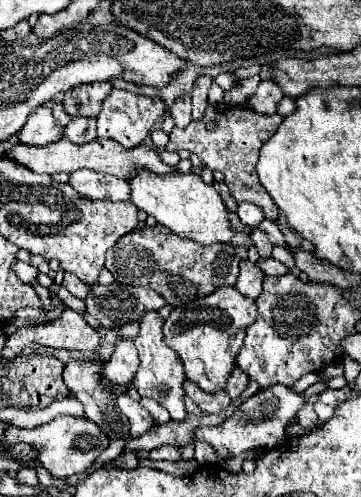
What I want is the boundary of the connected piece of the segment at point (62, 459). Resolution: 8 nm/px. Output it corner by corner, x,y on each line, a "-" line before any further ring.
58,416
52,422
42,424
34,430
12,426
12,430
8,430
8,438
4,438
2,444
16,444
16,442
30,444
32,450
38,450
36,462
40,462
42,468
46,468
52,474
52,478
64,480
72,474
84,472
100,456
100,452
104,452
108,448
110,438
102,432
92,432
92,428
94,428
94,424
88,418

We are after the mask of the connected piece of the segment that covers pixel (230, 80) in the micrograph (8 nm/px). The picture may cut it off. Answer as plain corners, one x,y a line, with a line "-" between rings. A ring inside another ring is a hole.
220,74
220,76
216,76
214,82
224,90
232,90
232,88
236,88
240,84
240,78
234,76
234,74

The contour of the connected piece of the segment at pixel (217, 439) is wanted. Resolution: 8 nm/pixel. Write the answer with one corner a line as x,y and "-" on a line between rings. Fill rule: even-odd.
288,386
264,388
256,396
248,398
222,426
196,428
196,438
208,442
216,450
218,458
240,456
256,446
276,448
276,446
280,446
280,442
286,440
286,432
284,432
286,422
290,418
294,418
300,408
302,408
302,396
292,392
292,388
288,388

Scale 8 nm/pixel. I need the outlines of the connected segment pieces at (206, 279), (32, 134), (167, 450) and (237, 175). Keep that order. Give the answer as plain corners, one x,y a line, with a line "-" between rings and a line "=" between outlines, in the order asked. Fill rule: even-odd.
160,224
132,230
130,234
122,236
106,254
106,268
116,278
118,284
152,288
160,296
168,298
168,304
172,306
180,306
180,302
192,302
196,298
204,298
212,294
212,290
216,288
234,286
234,284
238,286
240,294
256,300
262,290
264,274
254,262
244,260
238,276
238,264
240,258
234,246
224,246
224,244
196,246
196,242
188,238
180,238
178,234
174,234
172,230
=
40,106
40,110
34,110
34,114
28,118
24,128
18,134
20,144
30,146
46,146
62,136
62,130
56,126
52,110
48,106
=
166,444
166,446
154,448
154,450
150,452
150,458
152,458
152,460
170,460
170,462
178,462
178,460
180,460
178,448
180,448
180,446
174,446
174,444
=
208,106
206,114
200,122
190,122
184,130
172,130
166,150
170,150
170,152
188,150
190,154
196,154
210,170
220,170
224,174
224,182
230,188
230,194
238,202
252,202
252,204
260,206
264,210
264,216
274,222
278,218
278,206
274,204
270,194
264,190
264,186
260,186
260,180
256,174
256,162
258,162
258,152
260,152
262,144
268,138
272,138
272,134
278,130
282,120
284,118
280,114
262,116
244,106
236,106
234,112
-
208,122
214,122
216,126
212,130
208,130
206,128

